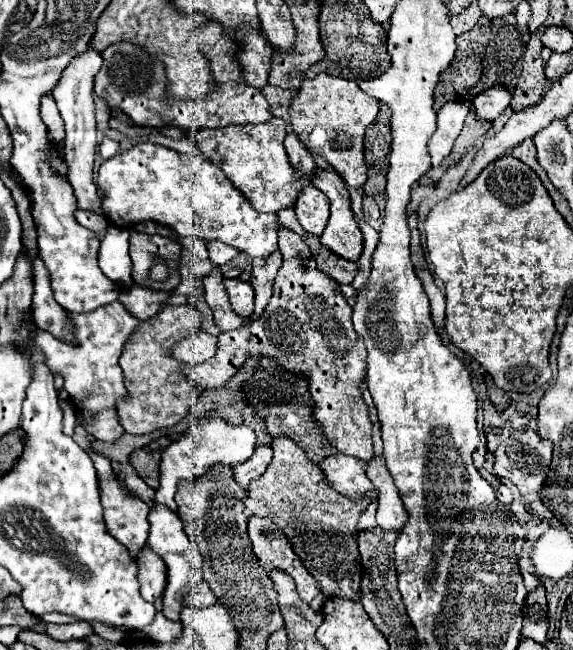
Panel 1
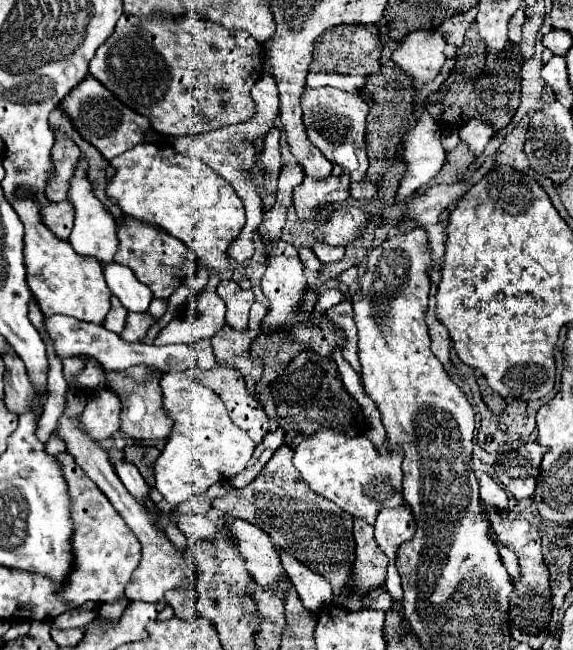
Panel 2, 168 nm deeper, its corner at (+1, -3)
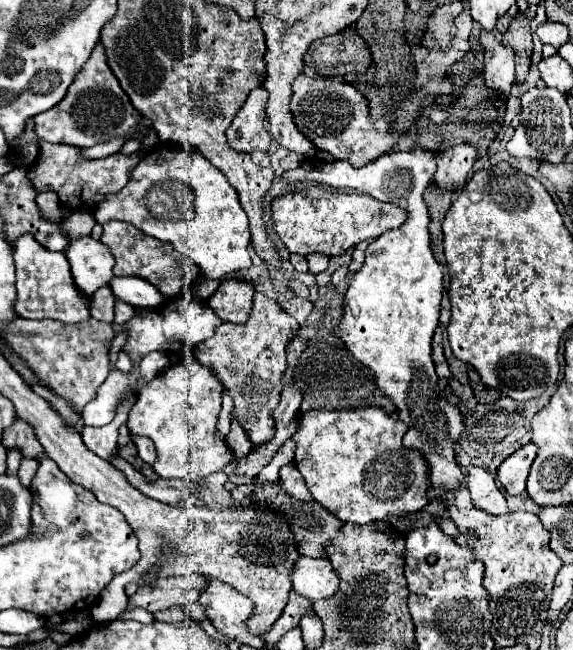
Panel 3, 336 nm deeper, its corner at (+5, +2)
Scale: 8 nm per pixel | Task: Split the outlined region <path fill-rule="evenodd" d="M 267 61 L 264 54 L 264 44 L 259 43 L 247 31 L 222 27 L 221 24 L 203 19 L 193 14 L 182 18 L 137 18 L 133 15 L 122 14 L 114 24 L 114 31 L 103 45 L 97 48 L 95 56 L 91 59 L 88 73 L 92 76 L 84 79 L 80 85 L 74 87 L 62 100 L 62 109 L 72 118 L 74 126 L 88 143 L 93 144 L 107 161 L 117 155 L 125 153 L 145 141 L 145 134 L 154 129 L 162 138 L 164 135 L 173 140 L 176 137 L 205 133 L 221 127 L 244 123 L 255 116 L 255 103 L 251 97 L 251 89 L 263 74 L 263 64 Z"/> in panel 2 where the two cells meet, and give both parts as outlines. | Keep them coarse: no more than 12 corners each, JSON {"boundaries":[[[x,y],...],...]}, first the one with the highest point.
{"boundaries":[[[122,14],[88,73],[162,138],[255,116],[247,31]],[[92,76],[63,98],[107,161],[143,143],[149,119]]]}

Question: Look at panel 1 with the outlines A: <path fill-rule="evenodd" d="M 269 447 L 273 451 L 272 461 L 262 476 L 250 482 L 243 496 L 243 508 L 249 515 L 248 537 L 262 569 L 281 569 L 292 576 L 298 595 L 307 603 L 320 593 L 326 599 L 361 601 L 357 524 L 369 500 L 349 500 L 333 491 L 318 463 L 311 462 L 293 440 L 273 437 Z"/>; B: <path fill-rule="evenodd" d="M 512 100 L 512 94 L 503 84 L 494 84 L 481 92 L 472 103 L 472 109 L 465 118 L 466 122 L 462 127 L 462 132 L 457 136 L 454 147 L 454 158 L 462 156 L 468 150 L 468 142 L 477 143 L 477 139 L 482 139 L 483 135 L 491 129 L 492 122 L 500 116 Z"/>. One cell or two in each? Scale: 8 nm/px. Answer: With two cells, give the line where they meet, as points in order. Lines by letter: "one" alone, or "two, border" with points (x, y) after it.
A: two, border (249, 515), (257, 515), (273, 523), (289, 542), (294, 554), (315, 579), (321, 592)
B: two, border (472, 107), (474, 115), (479, 120), (491, 123)

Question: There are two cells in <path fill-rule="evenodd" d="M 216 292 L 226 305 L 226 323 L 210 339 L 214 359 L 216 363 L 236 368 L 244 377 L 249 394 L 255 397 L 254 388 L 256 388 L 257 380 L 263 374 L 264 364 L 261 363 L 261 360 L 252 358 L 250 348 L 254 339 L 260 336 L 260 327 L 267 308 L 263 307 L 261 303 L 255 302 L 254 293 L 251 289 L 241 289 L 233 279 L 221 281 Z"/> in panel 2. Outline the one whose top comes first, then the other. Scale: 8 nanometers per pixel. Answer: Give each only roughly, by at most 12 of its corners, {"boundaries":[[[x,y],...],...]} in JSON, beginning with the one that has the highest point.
{"boundaries":[[[232,279],[221,281],[216,292],[226,305],[226,323],[245,331],[253,291]],[[254,302],[245,331],[227,323],[210,339],[216,363],[233,366],[255,397],[264,364],[250,348],[267,308]]]}

